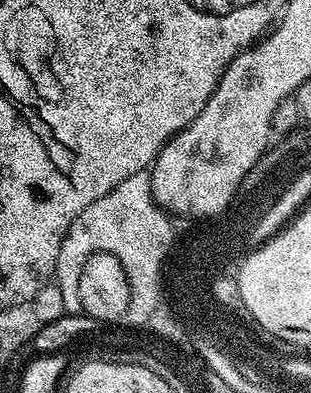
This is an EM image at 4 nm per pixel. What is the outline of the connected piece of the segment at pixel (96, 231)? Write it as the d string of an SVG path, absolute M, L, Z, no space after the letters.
M145 172L127 176L127 180L123 180L123 184L116 186L110 194L83 208L83 212L75 216L59 248L55 283L61 293L61 310L66 315L78 313L79 272L83 272L83 264L87 264L93 254L93 246L101 248L101 254L115 256L115 260L123 264L132 288L129 302L137 302L137 314L153 310L153 302L157 302L157 262L161 262L161 250L165 250L165 242L169 242L169 221L170 215L153 198L151 180Z

